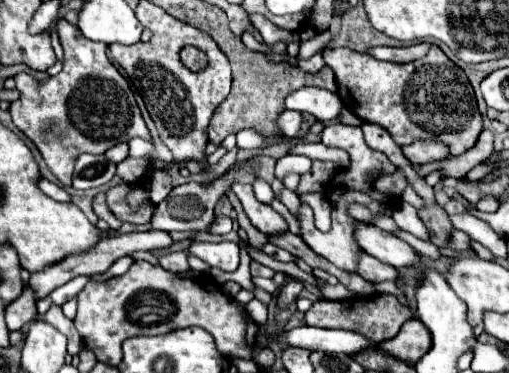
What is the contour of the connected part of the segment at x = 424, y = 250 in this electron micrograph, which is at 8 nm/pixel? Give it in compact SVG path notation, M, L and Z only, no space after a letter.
M397 230L393 234L397 234L397 238L401 238L403 242L407 242L409 246L413 246L413 250L417 250L419 254L425 254L425 256L431 256L431 258L439 258L437 246L433 246L429 240L419 240L419 238L415 238L413 234L409 234L405 230Z

